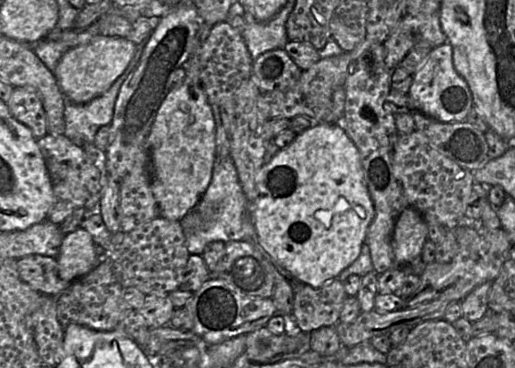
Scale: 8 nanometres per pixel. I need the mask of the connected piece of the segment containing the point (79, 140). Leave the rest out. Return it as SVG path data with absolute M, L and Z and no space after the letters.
M144 40L139 45L136 45L135 55L128 67L102 95L85 104L76 104L64 95L64 119L66 125L64 135L74 144L80 147L85 143L93 144L97 131L102 126L111 123L119 90L139 63L147 41Z

